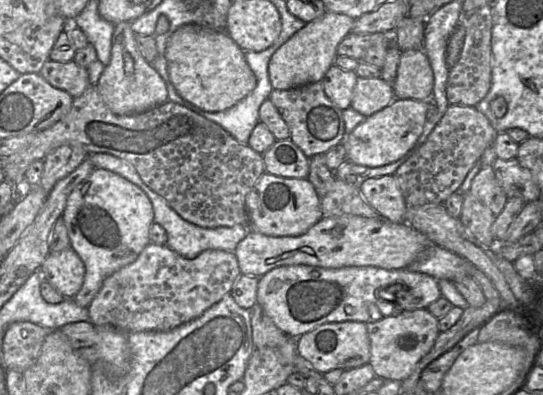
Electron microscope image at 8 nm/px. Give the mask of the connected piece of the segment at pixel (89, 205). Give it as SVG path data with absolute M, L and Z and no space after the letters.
M95 168L69 195L61 219L67 228L70 247L85 265L83 285L73 300L81 307L88 307L104 280L133 263L151 242L149 231L154 211L150 199L137 185L117 173Z

